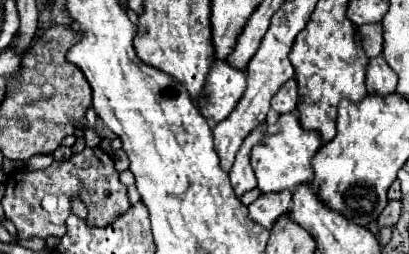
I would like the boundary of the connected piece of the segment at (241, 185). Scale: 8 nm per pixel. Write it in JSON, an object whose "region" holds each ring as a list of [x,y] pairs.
{"region":[[[266,122],[258,124],[248,136],[246,140],[242,142],[238,154],[236,154],[236,162],[230,170],[230,182],[232,182],[232,188],[238,196],[242,196],[244,192],[256,188],[256,176],[254,176],[254,170],[252,170],[252,164],[250,164],[250,152],[252,148],[264,140],[264,134],[266,134]]]}

